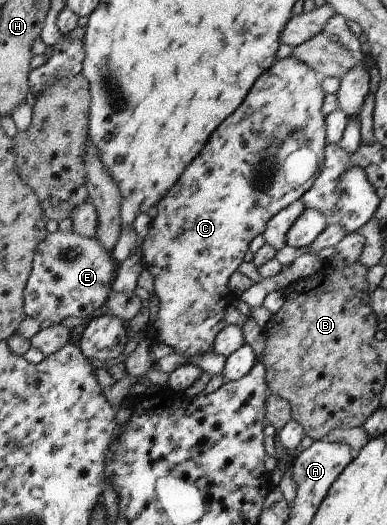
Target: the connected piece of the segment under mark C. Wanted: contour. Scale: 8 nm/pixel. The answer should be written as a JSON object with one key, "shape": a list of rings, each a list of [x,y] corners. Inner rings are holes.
{"shape":[[[293,55],[276,61],[273,68],[264,73],[253,86],[249,96],[245,98],[246,105],[242,105],[242,109],[238,109],[238,113],[234,113],[234,117],[230,117],[230,121],[226,121],[226,125],[222,125],[222,129],[218,129],[218,133],[214,133],[214,137],[210,137],[210,145],[206,145],[206,149],[202,149],[202,153],[192,161],[190,169],[186,169],[182,173],[177,184],[165,194],[161,202],[156,204],[159,214],[152,223],[151,231],[144,239],[141,253],[143,254],[145,269],[154,276],[153,295],[156,297],[156,301],[153,308],[156,309],[157,315],[151,321],[152,329],[156,331],[157,343],[164,343],[172,347],[173,353],[190,358],[191,356],[214,352],[213,344],[216,335],[225,327],[222,319],[224,319],[224,307],[226,305],[222,301],[224,301],[224,295],[228,293],[228,279],[244,262],[244,256],[249,251],[253,239],[258,235],[263,235],[269,222],[282,209],[288,208],[300,200],[316,184],[324,162],[326,137],[324,137],[324,115],[320,111],[325,91],[322,91],[314,73],[309,66],[298,61]]]}

